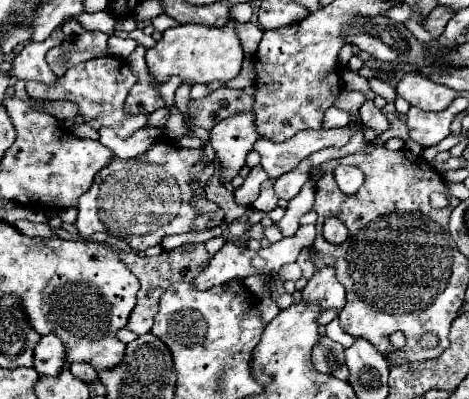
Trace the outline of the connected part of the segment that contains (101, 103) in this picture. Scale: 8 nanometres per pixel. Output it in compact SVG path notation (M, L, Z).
M102 56L84 64L78 64L70 68L54 86L27 81L26 92L30 98L36 100L68 100L78 104L78 114L95 130L99 131L102 127L109 127L120 136L120 138L130 138L136 130L146 126L146 116L136 116L128 118L124 114L124 100L130 92L130 86L134 86L136 76L130 72L130 66L124 58L114 58L114 56Z

